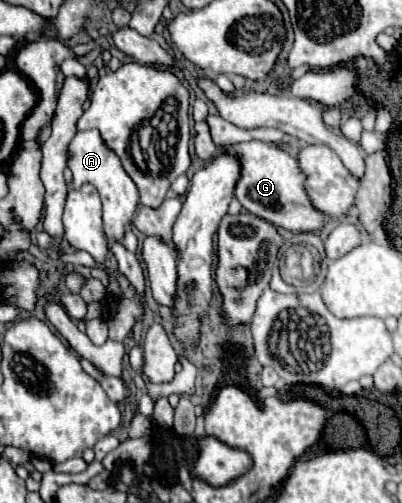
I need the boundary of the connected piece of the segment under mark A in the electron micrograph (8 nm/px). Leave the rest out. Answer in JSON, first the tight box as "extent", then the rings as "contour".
{"extent":[67,131,139,241],"contour":[[[77,131],[73,141],[69,143],[67,153],[69,153],[67,167],[73,173],[71,187],[79,189],[85,183],[91,183],[97,187],[101,201],[103,201],[103,223],[105,223],[107,239],[121,241],[125,227],[131,223],[133,213],[135,213],[137,203],[139,203],[137,187],[135,187],[133,179],[125,173],[121,159],[117,157],[117,153],[113,153],[113,149],[109,149],[105,145],[105,141],[101,141],[101,133],[97,133],[97,131]]]}

